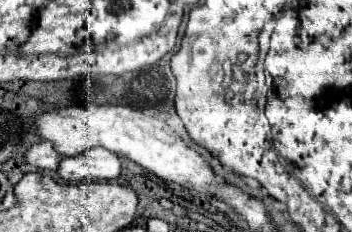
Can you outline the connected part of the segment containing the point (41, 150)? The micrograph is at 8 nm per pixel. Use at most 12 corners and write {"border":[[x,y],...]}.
{"border":[[39,142],[25,152],[25,162],[57,170],[63,154],[49,142]]}

